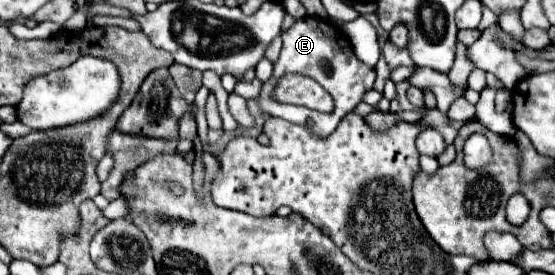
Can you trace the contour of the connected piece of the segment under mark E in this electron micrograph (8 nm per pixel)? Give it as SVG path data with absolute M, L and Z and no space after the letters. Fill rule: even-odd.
M303 17L299 19L289 31L285 31L283 35L283 49L279 55L279 61L274 63L273 74L267 83L263 83L261 95L259 95L259 103L261 109L273 117L283 117L291 123L299 123L303 125L309 117L315 121L315 133L317 135L329 135L337 123L351 113L365 97L367 91L373 89L373 81L375 81L375 69L361 63L353 49L349 39L343 35L343 31L335 29L333 23L329 23L327 19L315 19L315 17ZM287 73L295 73L295 75L303 75L315 79L325 91L329 91L329 95L335 101L335 109L331 113L321 113L321 111L311 111L307 107L297 107L297 105L287 105L287 103L277 103L272 97L275 86L278 81Z

